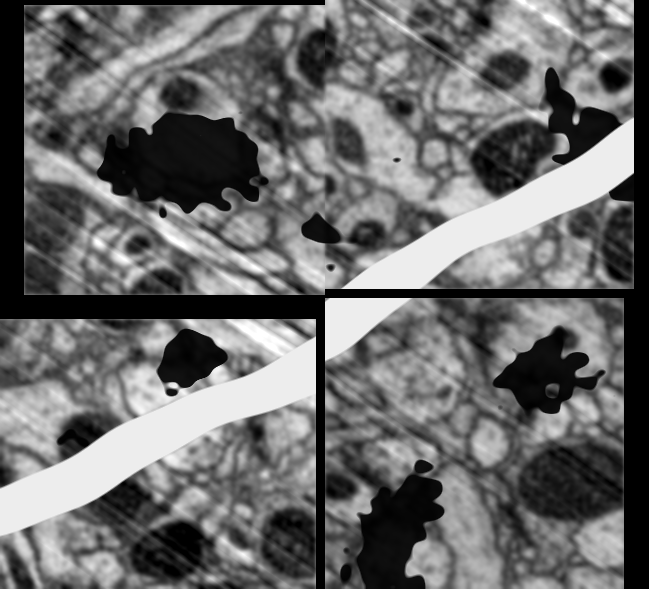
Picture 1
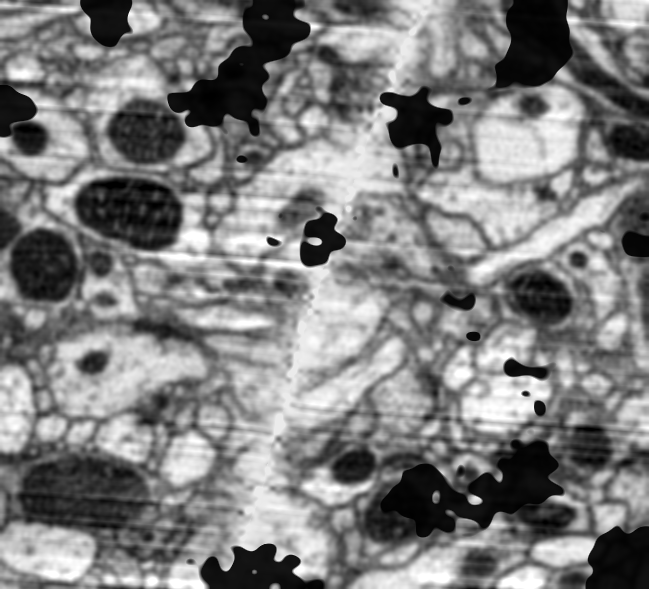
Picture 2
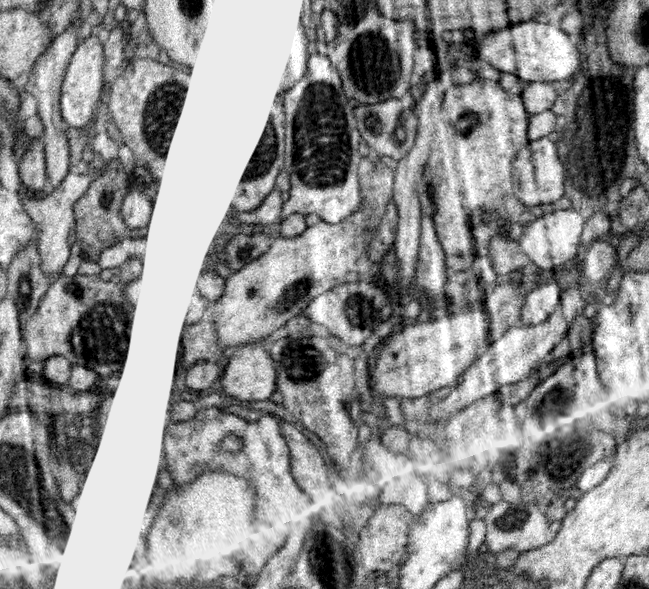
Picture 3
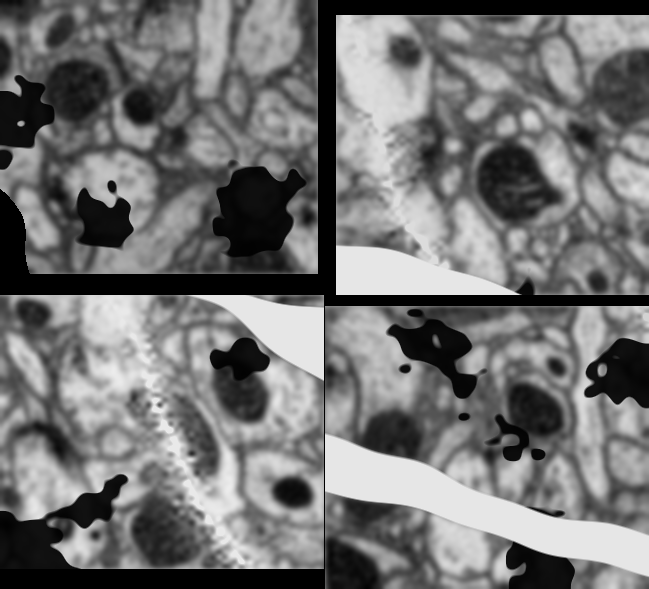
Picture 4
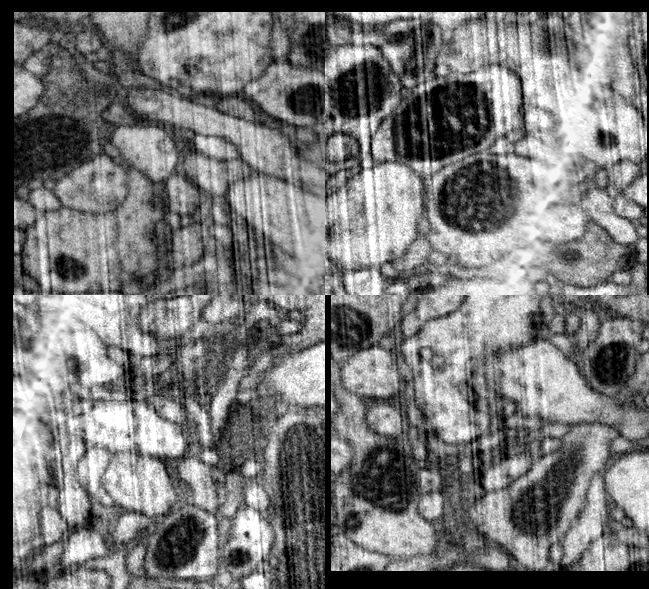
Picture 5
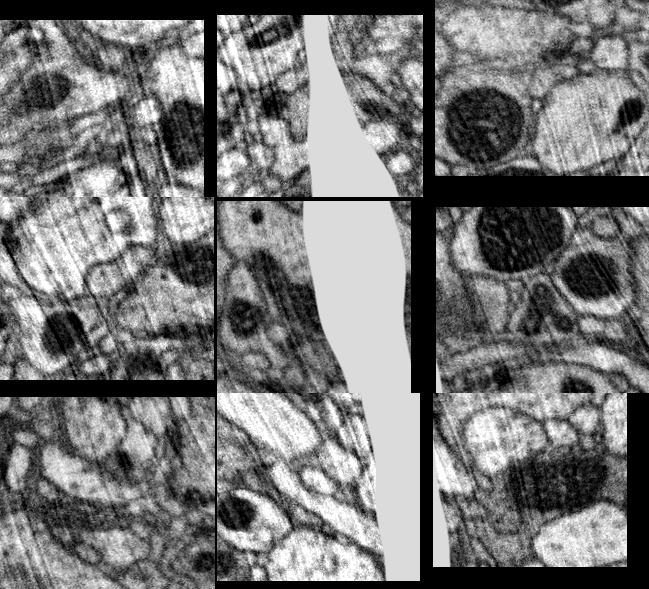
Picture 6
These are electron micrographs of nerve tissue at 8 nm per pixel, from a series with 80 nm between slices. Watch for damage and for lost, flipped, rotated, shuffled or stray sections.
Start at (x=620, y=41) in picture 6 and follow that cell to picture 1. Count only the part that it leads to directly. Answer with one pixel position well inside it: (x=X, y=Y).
(x=621, y=11)

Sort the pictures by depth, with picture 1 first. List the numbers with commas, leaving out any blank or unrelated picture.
1, 4, 2, 3, 5, 6

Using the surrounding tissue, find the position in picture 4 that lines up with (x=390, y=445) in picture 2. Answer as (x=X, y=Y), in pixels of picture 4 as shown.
(x=135, y=68)

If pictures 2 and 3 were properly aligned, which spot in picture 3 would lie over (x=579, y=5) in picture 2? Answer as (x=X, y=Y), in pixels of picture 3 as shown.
(x=5, y=526)

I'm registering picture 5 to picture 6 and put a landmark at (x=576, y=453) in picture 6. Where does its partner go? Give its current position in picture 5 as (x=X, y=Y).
(x=18, y=179)

